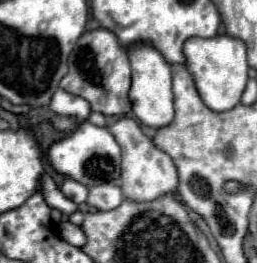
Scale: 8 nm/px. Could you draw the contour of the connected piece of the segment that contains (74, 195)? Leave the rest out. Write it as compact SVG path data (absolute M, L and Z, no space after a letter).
M66 179L64 185L60 187L60 191L64 193L64 197L72 199L74 203L84 203L86 197L88 197L88 187L78 183L78 181L74 181L74 179Z

